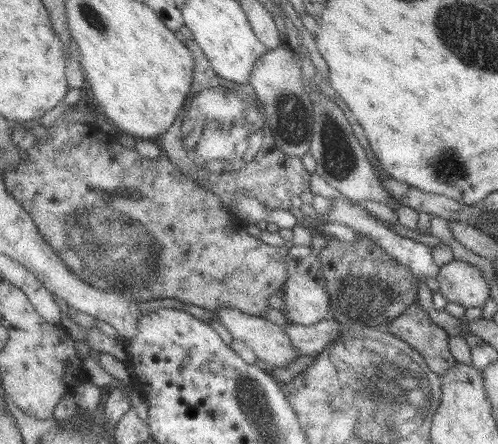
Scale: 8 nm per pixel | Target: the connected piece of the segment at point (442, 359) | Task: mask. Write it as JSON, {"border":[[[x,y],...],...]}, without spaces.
{"border":[[[418,301],[411,304],[402,316],[389,321],[387,330],[407,342],[412,348],[415,348],[424,357],[430,370],[441,377],[454,366],[455,358],[449,349],[450,335],[442,327],[430,320],[430,317],[418,304]]]}

